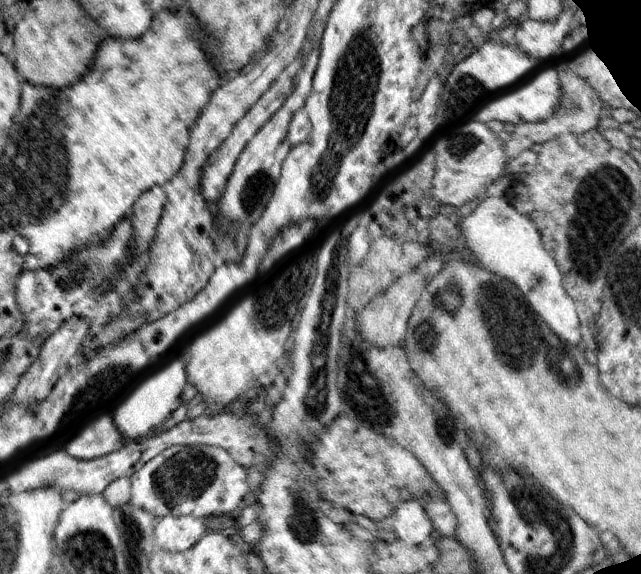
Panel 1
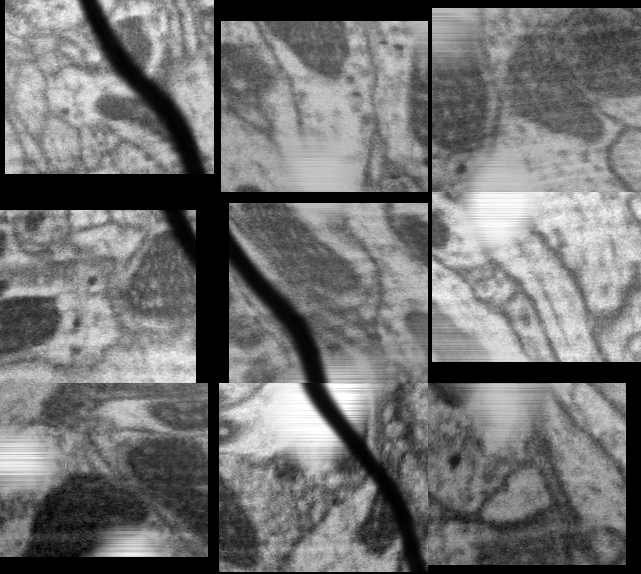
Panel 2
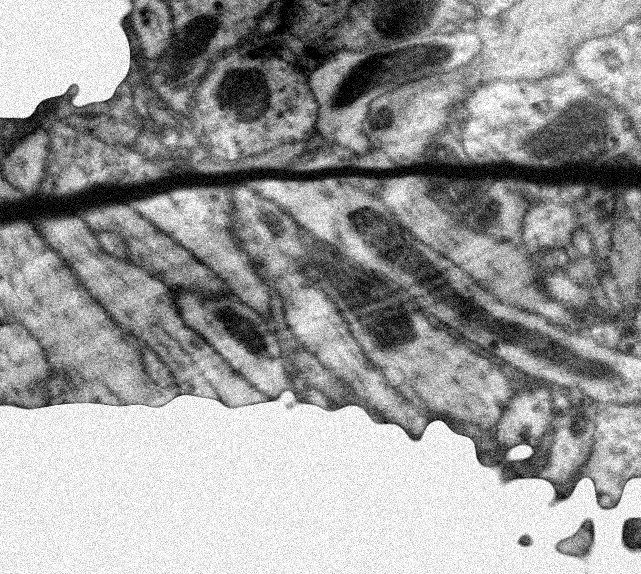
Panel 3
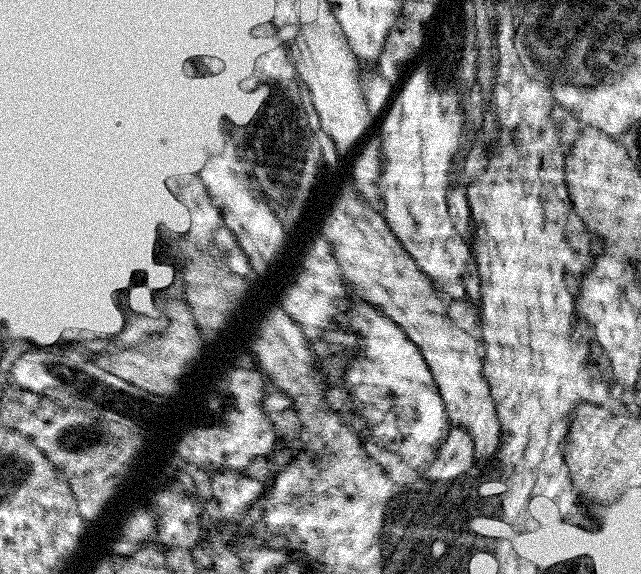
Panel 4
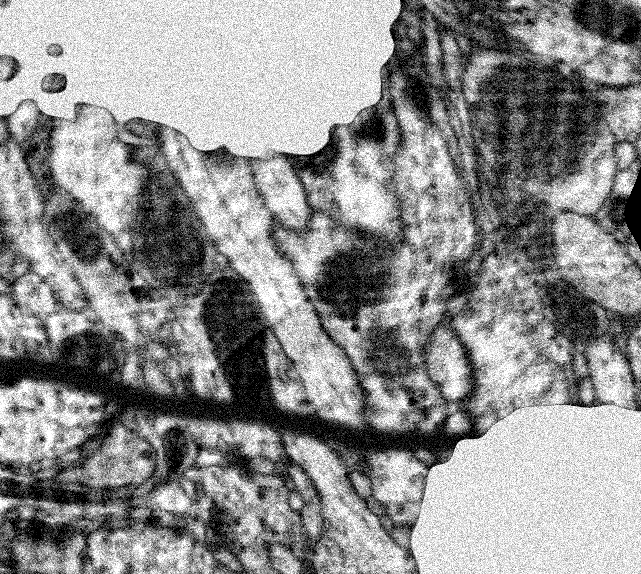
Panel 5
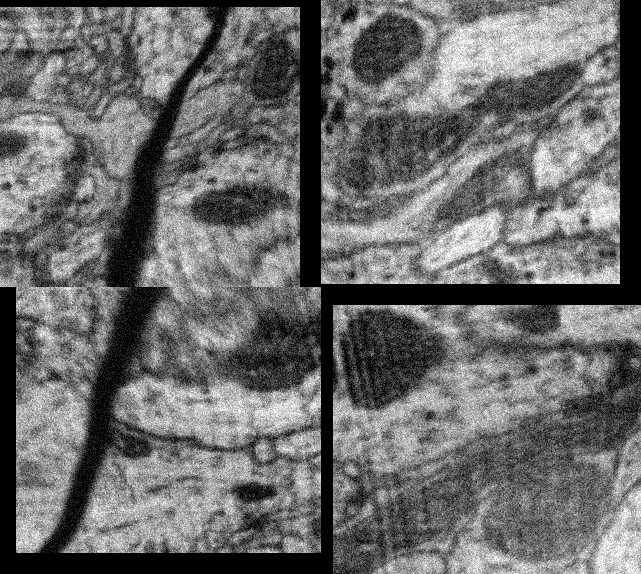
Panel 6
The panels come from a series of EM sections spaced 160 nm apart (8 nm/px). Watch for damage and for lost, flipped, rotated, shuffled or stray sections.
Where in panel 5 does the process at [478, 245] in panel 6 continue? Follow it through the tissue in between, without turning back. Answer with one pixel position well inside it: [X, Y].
[281, 187]

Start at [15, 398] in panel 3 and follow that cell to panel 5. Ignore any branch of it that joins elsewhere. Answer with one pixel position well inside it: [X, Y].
[614, 384]

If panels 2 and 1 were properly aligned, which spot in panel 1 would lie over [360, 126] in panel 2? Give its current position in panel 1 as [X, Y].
[156, 329]

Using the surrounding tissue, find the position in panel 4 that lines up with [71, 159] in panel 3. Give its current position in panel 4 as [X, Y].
[414, 463]

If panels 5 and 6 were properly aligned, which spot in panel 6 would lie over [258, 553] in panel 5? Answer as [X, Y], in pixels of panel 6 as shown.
[47, 254]

